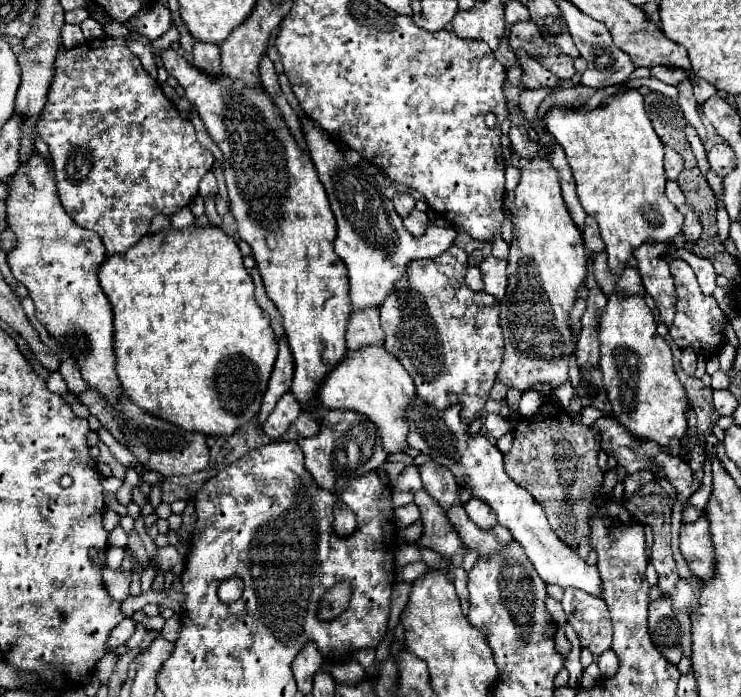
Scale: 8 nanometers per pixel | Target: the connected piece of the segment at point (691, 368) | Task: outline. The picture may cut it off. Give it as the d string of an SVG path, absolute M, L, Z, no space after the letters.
M687 347L687 349L681 353L681 367L683 367L683 371L689 373L689 375L695 375L695 363L697 363L695 351L691 351L691 347Z

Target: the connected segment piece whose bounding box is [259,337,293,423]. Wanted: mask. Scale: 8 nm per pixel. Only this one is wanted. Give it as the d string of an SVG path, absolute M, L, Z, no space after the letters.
M281 337L279 339L279 355L277 355L277 361L275 361L275 369L271 373L269 387L267 387L265 395L263 395L263 403L261 403L261 411L259 411L259 423L263 423L269 417L275 403L291 389L291 381L293 381L293 355L291 355L287 339Z

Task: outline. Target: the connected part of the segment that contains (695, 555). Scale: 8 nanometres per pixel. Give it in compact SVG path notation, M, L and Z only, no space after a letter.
M701 515L693 523L683 523L679 529L679 549L687 561L691 573L699 579L709 579L715 571L713 543L709 533L709 521Z

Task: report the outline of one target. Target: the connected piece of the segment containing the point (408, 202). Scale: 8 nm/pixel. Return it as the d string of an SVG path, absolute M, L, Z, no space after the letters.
M397 193L397 195L393 197L393 205L395 205L395 211L399 213L399 217L407 217L409 211L415 207L415 199Z

